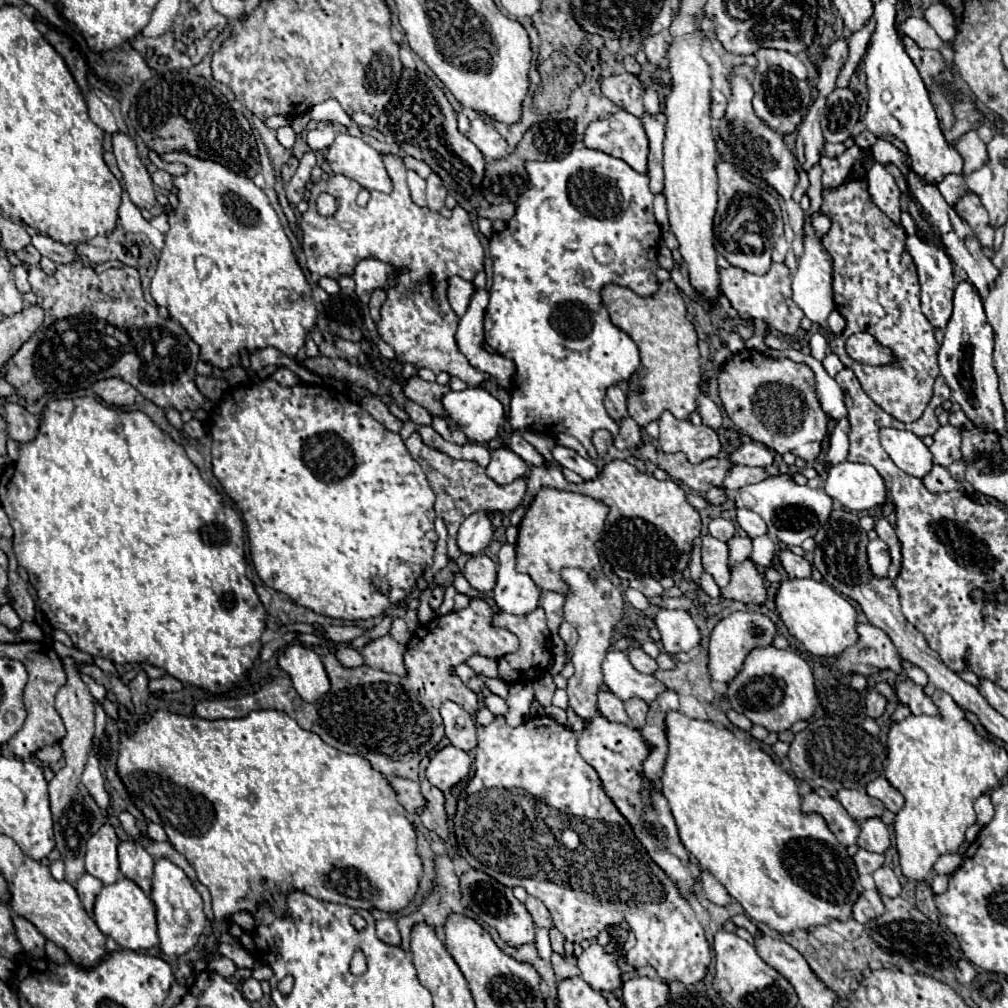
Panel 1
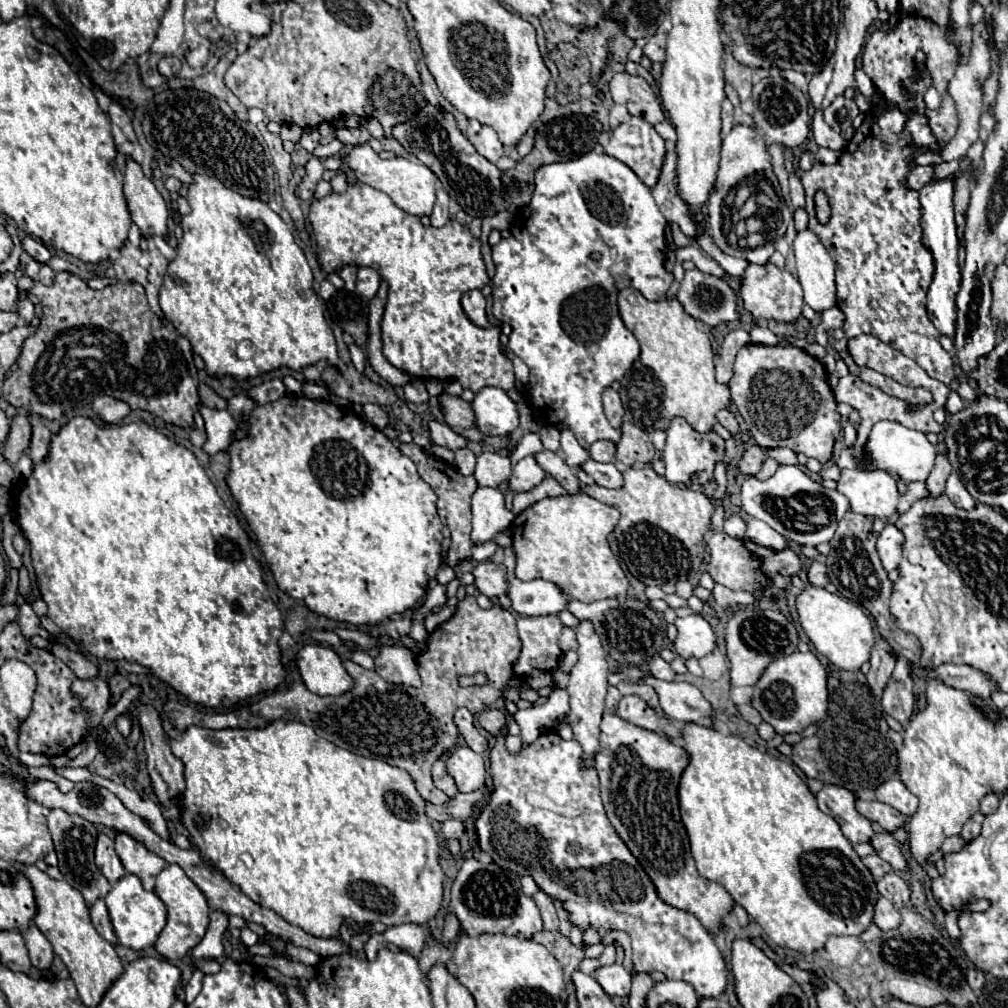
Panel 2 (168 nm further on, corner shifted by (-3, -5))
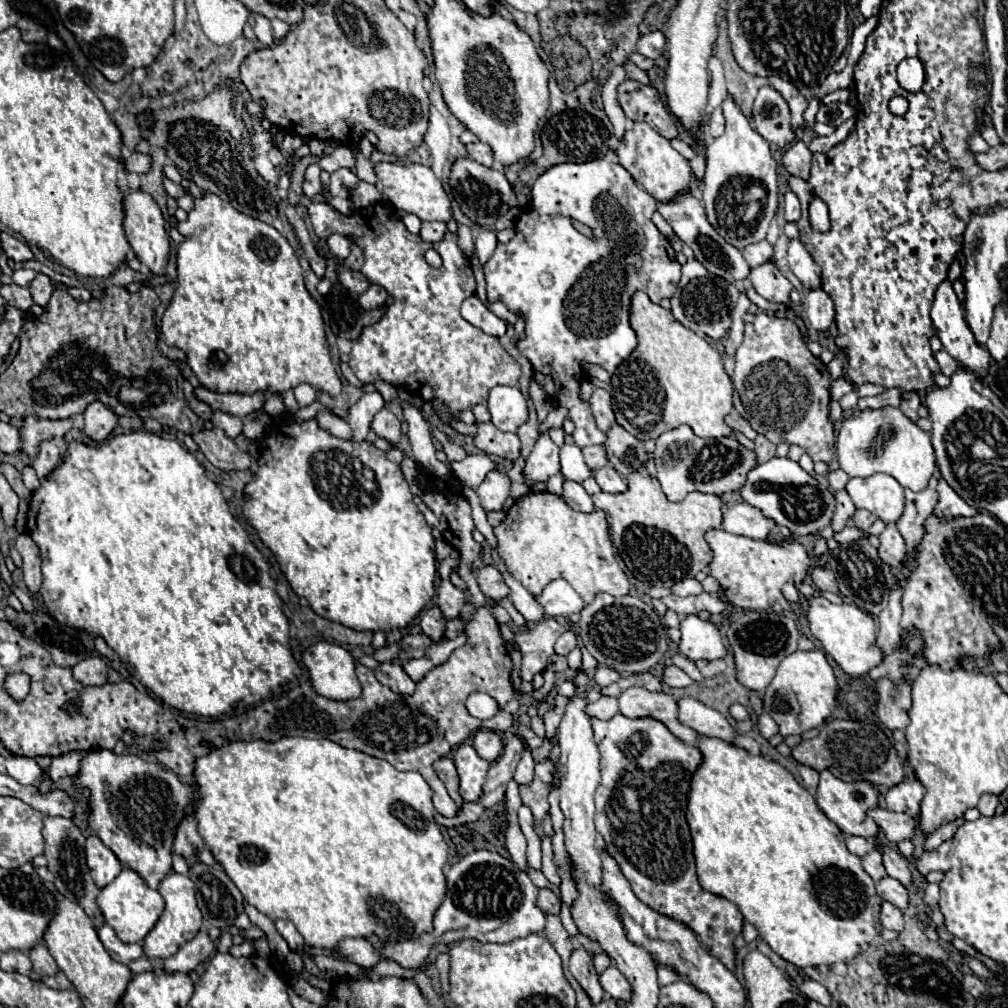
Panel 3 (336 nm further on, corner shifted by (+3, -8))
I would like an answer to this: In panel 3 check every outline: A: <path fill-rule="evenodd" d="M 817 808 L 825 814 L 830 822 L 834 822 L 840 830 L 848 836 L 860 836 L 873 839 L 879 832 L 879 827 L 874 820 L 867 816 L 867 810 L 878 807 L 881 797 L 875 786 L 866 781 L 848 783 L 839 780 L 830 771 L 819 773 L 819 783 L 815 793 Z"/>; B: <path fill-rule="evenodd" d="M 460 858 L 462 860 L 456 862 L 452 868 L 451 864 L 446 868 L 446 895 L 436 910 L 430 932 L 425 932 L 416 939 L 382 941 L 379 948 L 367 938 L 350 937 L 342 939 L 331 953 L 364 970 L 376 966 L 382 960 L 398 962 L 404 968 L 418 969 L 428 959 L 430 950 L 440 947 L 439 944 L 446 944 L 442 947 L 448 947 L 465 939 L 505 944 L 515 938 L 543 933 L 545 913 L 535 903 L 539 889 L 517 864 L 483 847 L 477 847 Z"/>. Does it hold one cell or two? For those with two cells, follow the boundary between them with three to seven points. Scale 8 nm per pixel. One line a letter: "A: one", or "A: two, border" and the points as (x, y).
A: one
B: one

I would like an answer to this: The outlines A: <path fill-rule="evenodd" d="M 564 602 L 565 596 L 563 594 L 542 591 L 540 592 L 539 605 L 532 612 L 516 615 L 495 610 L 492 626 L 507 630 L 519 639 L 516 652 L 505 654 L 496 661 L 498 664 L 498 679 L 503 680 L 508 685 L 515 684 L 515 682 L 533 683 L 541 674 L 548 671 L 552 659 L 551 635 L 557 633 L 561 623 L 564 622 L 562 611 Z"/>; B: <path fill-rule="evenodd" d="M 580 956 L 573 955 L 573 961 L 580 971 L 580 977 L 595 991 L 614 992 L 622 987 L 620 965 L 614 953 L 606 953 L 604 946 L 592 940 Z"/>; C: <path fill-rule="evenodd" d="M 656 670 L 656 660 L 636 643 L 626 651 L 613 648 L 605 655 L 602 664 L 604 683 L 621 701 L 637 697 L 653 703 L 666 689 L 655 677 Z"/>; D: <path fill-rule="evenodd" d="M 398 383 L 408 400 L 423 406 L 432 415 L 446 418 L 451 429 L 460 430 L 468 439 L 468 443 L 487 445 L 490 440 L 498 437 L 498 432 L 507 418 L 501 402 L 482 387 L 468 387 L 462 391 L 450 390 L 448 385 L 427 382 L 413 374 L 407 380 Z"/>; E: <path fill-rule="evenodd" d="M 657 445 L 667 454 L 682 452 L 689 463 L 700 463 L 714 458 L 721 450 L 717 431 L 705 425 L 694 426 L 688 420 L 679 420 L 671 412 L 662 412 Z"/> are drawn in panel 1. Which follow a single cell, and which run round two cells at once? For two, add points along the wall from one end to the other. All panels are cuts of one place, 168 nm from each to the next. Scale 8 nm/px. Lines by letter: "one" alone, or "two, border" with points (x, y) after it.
A: two, border (538, 607), (544, 612), (545, 623), (552, 633)
B: one
C: two, border (626, 651), (625, 655), (634, 667), (642, 673), (653, 675)
D: two, border (450, 390), (440, 398), (444, 416)
E: one

